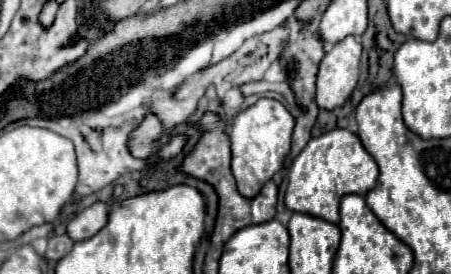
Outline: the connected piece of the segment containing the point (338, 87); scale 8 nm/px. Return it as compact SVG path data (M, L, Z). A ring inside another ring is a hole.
M349 35L343 41L331 45L319 65L317 75L317 105L321 109L341 107L353 93L359 79L361 43Z

